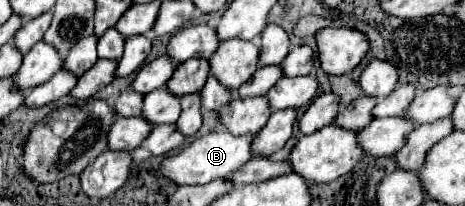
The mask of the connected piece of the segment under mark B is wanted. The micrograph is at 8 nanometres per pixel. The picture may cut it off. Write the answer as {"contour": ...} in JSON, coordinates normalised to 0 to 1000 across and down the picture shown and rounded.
{"contour":[[[484,626],[454,636],[449,655],[402,704],[389,743],[359,762],[346,791],[346,850],[355,850],[359,869],[368,869],[381,898],[424,898],[424,888],[449,888],[458,869],[492,869],[501,850],[501,830],[523,811],[544,762],[544,743],[540,743],[544,675],[548,675],[548,655],[505,665],[501,646],[492,646]]]}

